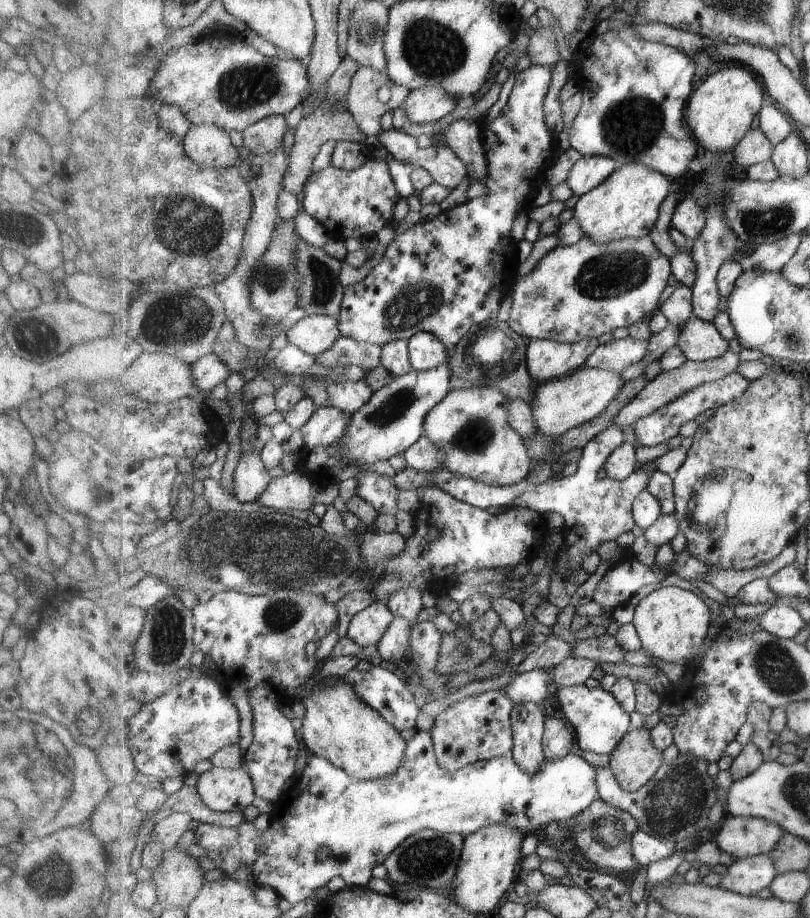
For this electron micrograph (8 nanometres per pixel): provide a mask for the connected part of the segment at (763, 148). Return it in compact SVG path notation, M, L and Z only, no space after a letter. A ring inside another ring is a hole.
M758 128L751 129L732 152L735 161L747 170L757 163L771 160L775 147L771 139Z

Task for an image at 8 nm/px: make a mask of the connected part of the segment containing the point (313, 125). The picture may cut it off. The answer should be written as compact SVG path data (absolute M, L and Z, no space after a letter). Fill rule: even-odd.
M347 56L342 60L337 72L331 76L327 82L326 95L320 102L320 105L307 117L301 117L296 127L296 141L290 152L290 165L284 176L285 190L293 194L299 194L307 182L307 178L311 177L311 166L315 156L319 154L321 146L329 140L333 142L339 141L355 141L365 143L367 135L359 128L354 116L350 113L347 106L349 89L352 85L354 74L360 69L359 63L356 63L351 57Z

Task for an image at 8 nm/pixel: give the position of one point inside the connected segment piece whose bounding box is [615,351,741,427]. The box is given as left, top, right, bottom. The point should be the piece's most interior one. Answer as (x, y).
(666, 387)

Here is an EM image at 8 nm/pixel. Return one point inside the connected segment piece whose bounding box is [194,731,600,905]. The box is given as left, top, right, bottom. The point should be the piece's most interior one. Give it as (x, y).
(361, 823)

